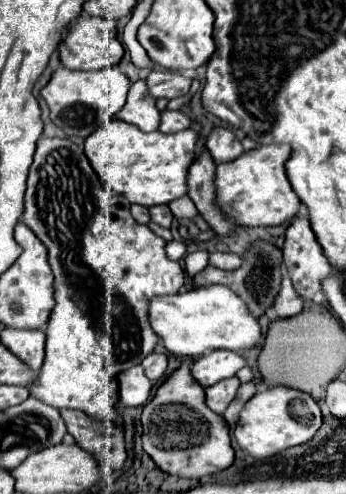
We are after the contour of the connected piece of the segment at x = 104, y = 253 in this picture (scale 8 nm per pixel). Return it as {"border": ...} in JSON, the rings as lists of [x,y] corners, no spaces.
{"border":[[[41,137],[37,141],[35,159],[29,169],[23,221],[49,251],[57,301],[51,311],[51,325],[47,325],[45,363],[29,391],[35,399],[53,405],[55,409],[83,411],[91,419],[123,427],[123,419],[115,407],[119,401],[117,375],[123,369],[139,365],[149,353],[153,353],[159,337],[149,325],[149,301],[161,295],[175,295],[185,279],[183,269],[179,263],[167,259],[165,239],[133,219],[129,201],[123,195],[111,193],[103,187],[99,177],[95,185],[95,171],[89,165],[87,155],[69,139]]]}

